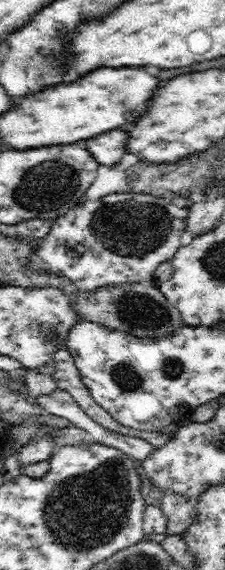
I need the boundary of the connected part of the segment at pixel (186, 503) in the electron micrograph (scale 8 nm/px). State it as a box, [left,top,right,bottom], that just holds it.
[159,491,196,536]

